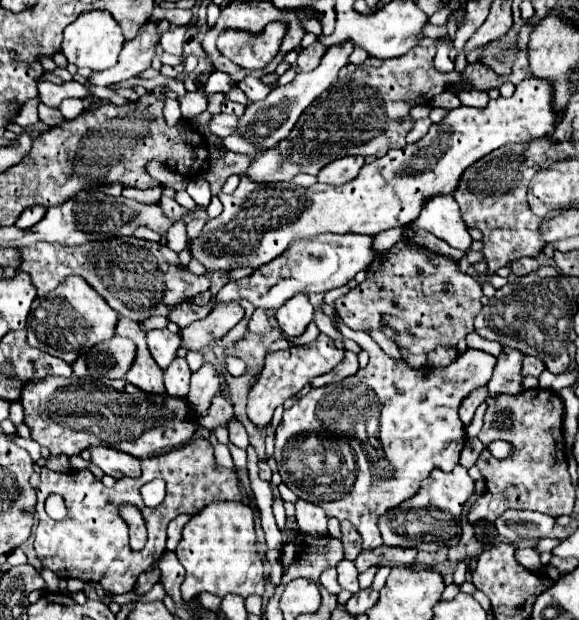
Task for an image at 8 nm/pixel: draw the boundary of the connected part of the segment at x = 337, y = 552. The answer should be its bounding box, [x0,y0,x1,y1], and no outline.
[281,537,343,587]

